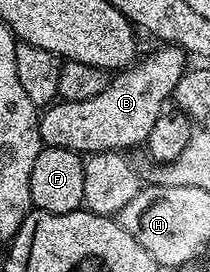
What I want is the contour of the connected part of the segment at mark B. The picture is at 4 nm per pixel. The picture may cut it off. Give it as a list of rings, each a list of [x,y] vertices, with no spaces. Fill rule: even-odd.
[[[159,46],[156,52],[136,59],[130,68],[116,71],[94,98],[85,102],[58,102],[44,107],[39,117],[39,133],[48,148],[68,148],[80,154],[93,152],[114,152],[128,150],[137,144],[146,145],[149,130],[157,123],[157,118],[168,107],[175,95],[177,82],[189,64],[185,62],[182,49],[172,46]]]

